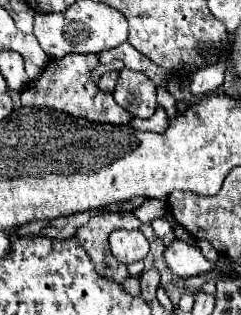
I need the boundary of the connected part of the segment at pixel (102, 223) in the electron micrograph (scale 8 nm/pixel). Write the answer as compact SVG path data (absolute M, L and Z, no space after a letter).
M106 213L92 217L78 229L78 243L86 249L90 261L94 261L100 277L116 281L118 285L122 285L130 277L127 266L111 254L108 236L114 229L140 229L140 225L142 223L134 213Z

